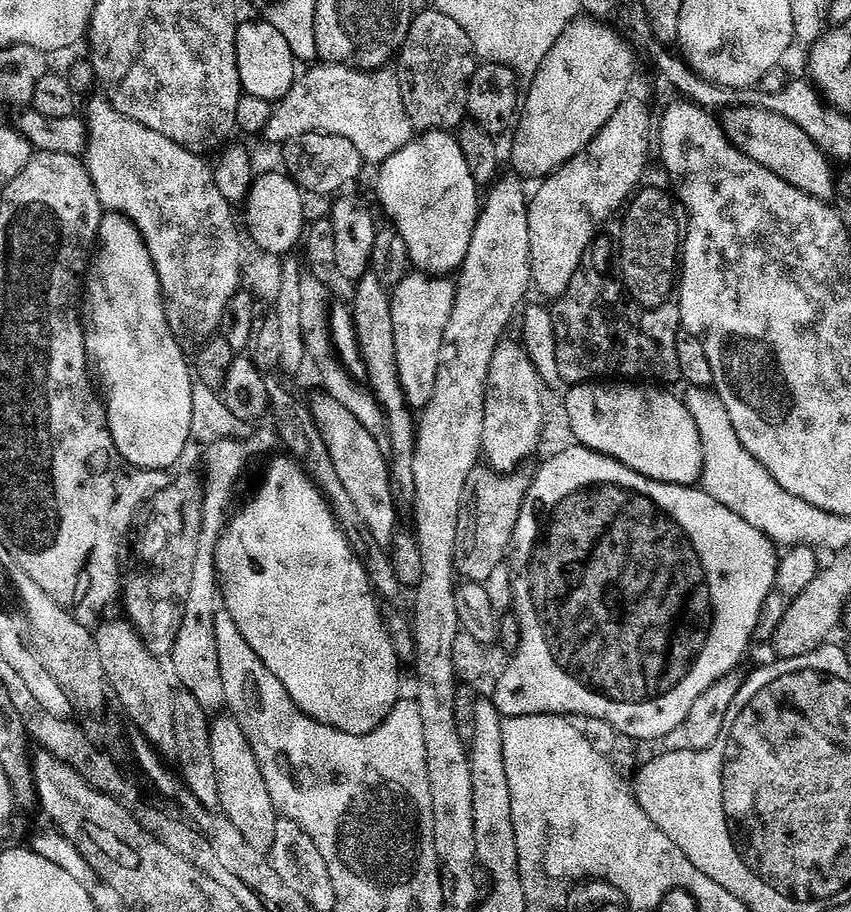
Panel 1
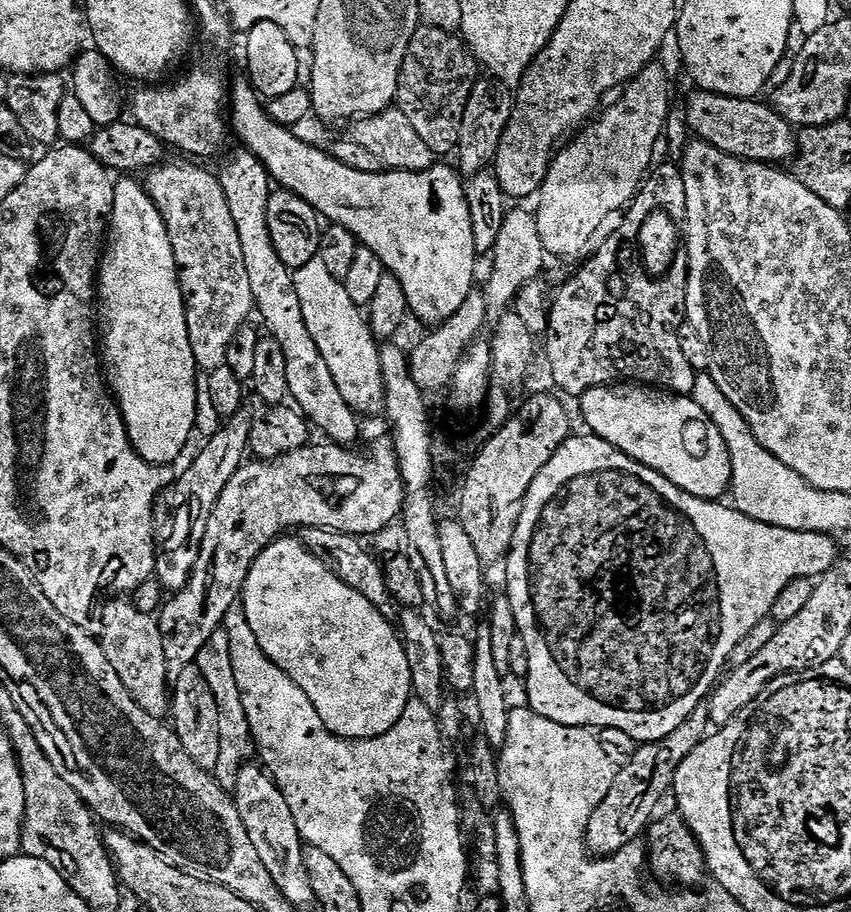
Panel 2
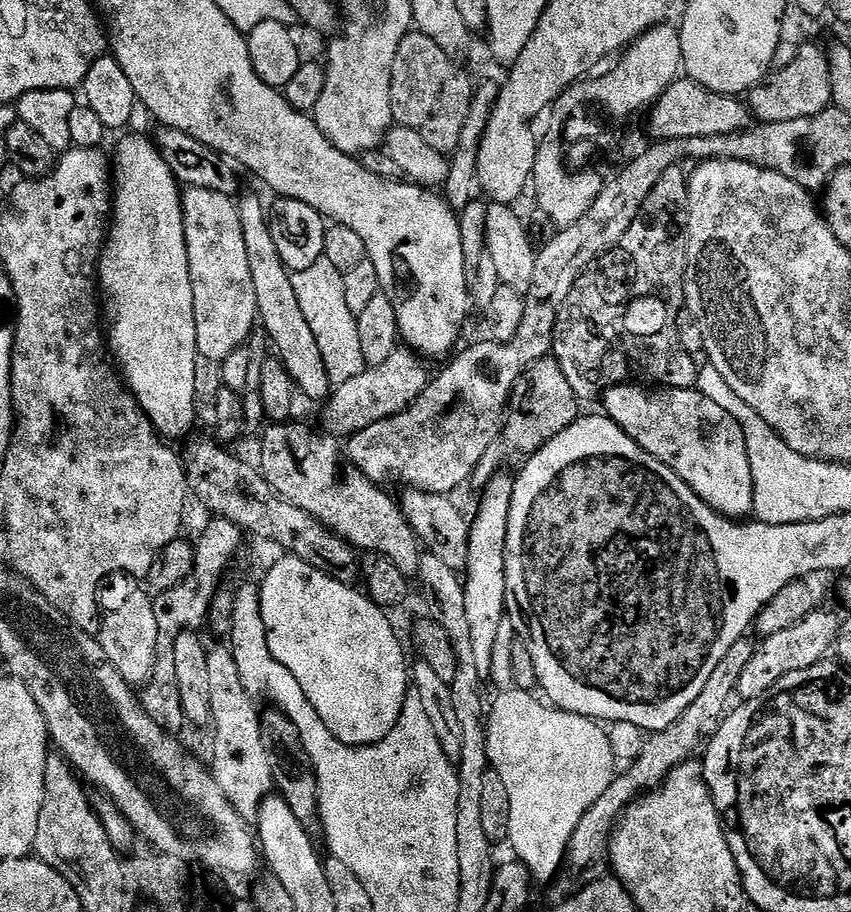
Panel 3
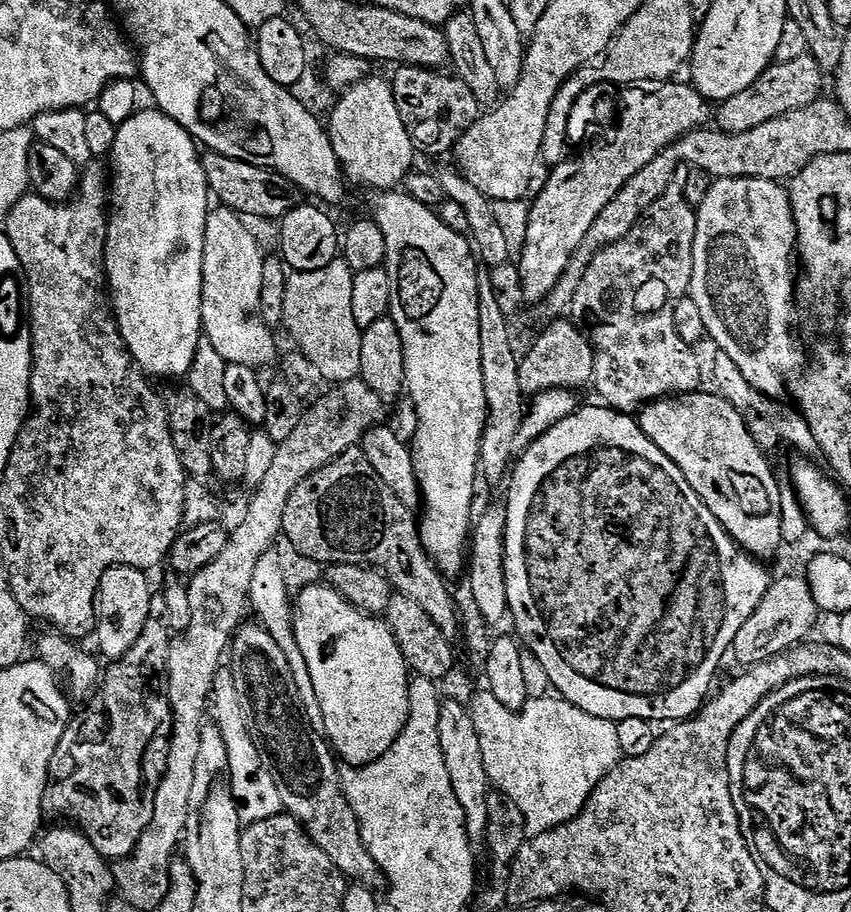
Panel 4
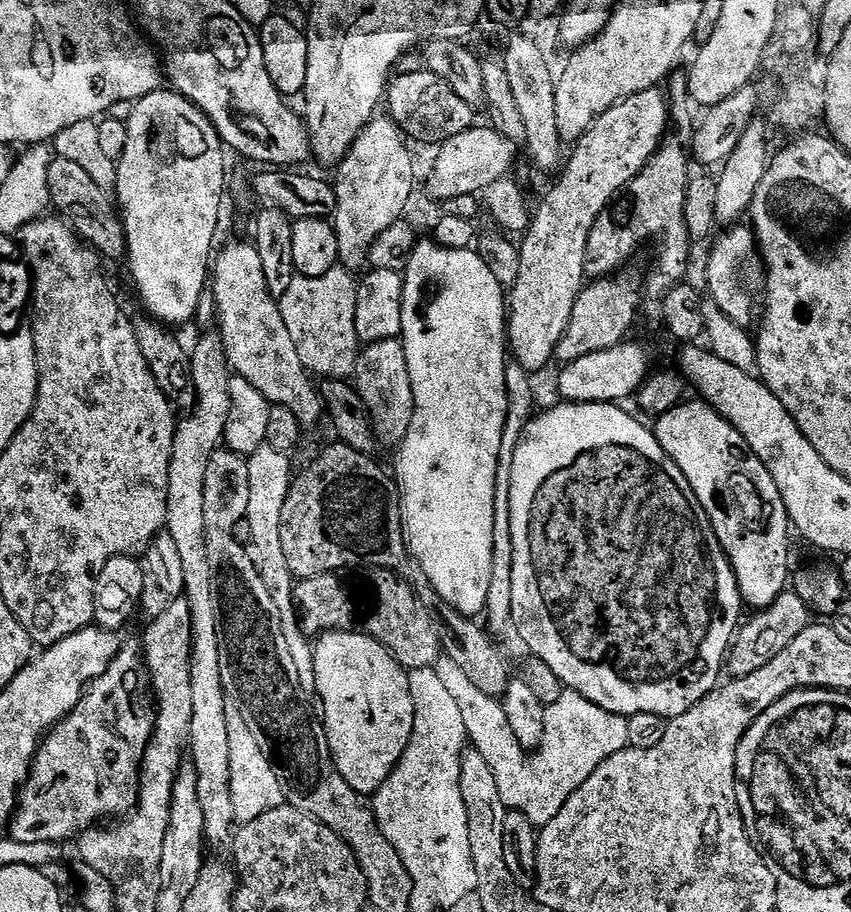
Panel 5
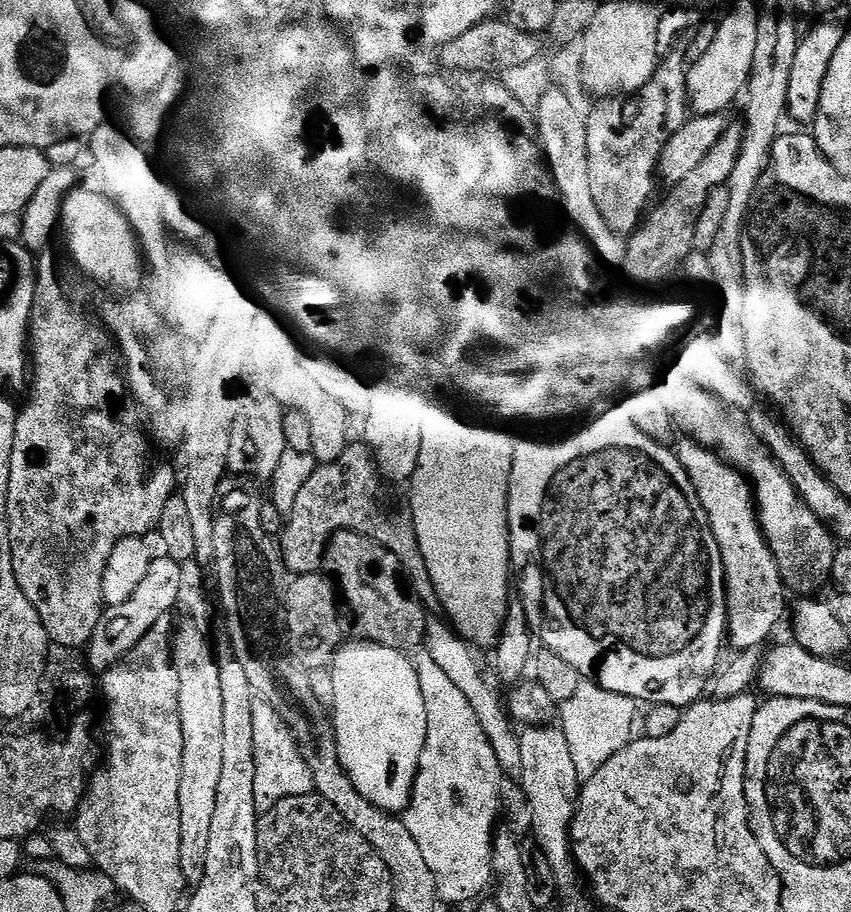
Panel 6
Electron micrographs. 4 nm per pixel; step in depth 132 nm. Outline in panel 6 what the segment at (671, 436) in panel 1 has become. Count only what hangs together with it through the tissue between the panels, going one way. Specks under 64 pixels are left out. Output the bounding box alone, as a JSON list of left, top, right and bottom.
[678,439,786,650]

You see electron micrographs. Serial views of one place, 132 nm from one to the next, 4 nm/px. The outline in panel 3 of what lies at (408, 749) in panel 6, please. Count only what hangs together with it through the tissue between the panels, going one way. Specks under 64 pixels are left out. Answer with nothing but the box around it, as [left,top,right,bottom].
[259,554,410,748]

